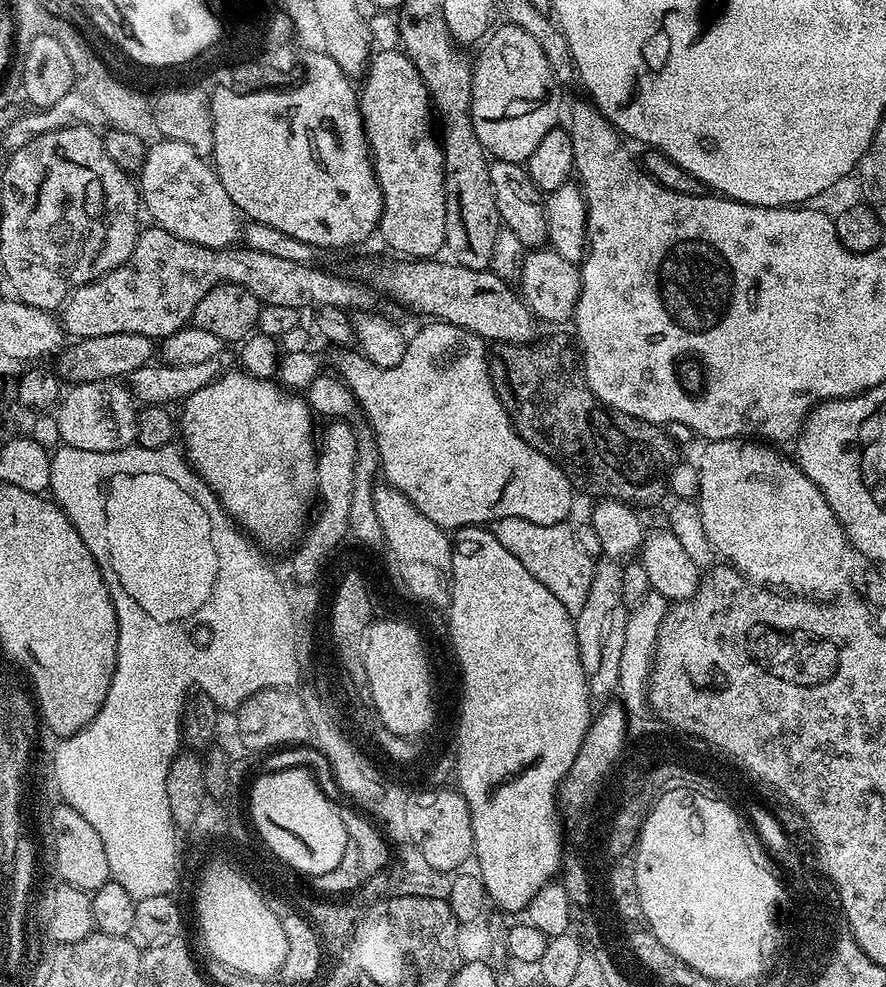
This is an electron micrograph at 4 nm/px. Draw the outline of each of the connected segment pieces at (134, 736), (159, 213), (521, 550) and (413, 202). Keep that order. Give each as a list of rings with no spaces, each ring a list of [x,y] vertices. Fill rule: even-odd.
[[[60,446],[57,452],[51,453],[50,464],[50,496],[60,509],[70,518],[70,522],[78,530],[82,542],[90,550],[94,562],[100,568],[102,578],[110,590],[112,604],[116,607],[118,618],[118,654],[116,655],[116,669],[112,675],[112,685],[98,710],[98,714],[80,732],[73,736],[61,739],[64,749],[56,755],[56,776],[62,782],[67,807],[78,810],[82,818],[94,818],[94,823],[100,826],[98,838],[102,838],[102,846],[106,846],[106,858],[108,871],[111,879],[118,881],[137,900],[142,898],[154,898],[165,896],[165,893],[176,879],[175,852],[173,852],[172,824],[169,824],[169,804],[162,800],[150,800],[150,794],[154,790],[154,772],[168,766],[168,758],[176,759],[182,752],[182,732],[179,727],[160,728],[160,712],[180,712],[180,703],[184,687],[189,684],[203,685],[208,689],[216,700],[221,704],[236,704],[237,700],[244,699],[252,689],[266,690],[274,684],[287,684],[296,676],[296,660],[293,659],[292,639],[289,635],[289,612],[284,596],[276,585],[276,580],[269,575],[268,569],[260,563],[260,557],[256,552],[245,544],[243,536],[233,531],[232,525],[228,524],[224,516],[221,516],[218,507],[218,498],[208,487],[201,487],[193,476],[189,475],[188,469],[191,464],[175,447],[166,448],[142,448],[133,446],[114,450],[113,452],[95,452],[94,450],[78,450]],[[138,472],[162,472],[164,476],[176,480],[192,498],[198,502],[198,512],[192,512],[192,504],[184,504],[184,496],[176,496],[176,488],[168,488],[168,480],[134,480]],[[200,512],[206,512],[212,516],[212,528],[208,528],[208,536],[200,536]]]
[[[186,142],[169,144],[159,143],[150,148],[144,159],[142,170],[138,173],[138,196],[146,212],[153,216],[159,227],[170,234],[182,238],[191,244],[207,248],[231,248],[242,236],[242,213],[234,206],[230,194],[226,194],[226,186],[216,176],[215,167],[205,157],[194,154]]]
[[[502,518],[490,528],[498,542],[502,542],[502,546],[506,546],[506,550],[510,550],[510,554],[514,554],[514,558],[518,558],[518,562],[522,562],[522,566],[526,566],[526,570],[530,570],[530,574],[534,574],[575,618],[586,606],[596,566],[590,560],[588,564],[587,550],[580,548],[579,542],[572,540],[571,534],[564,530],[564,524],[542,526],[538,522],[526,522],[526,518]]]
[[[377,51],[373,55],[366,75],[363,77],[364,89],[358,92],[360,116],[364,119],[364,135],[368,138],[368,147],[372,154],[372,169],[376,172],[376,180],[380,184],[380,193],[384,199],[384,209],[380,215],[378,236],[381,236],[390,247],[404,258],[436,258],[445,251],[446,245],[446,190],[444,189],[444,150],[441,141],[432,133],[432,120],[434,124],[434,105],[430,99],[428,87],[422,82],[422,74],[414,66],[414,62],[403,51]]]

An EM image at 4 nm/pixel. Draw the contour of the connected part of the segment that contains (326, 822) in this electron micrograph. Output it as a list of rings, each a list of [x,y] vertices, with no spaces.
[[[291,766],[267,771],[266,778],[256,784],[256,800],[250,812],[256,823],[255,835],[265,837],[267,845],[276,848],[290,863],[308,870],[310,876],[334,870],[346,853],[348,838],[340,808],[332,805],[319,782],[304,768]]]

